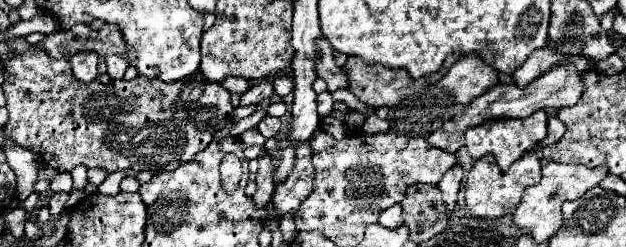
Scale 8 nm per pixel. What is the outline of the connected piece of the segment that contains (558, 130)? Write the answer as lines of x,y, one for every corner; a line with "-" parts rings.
548,117
548,135
542,139
542,143
538,147
546,147
546,145
554,145
560,141
560,137
564,135
564,123
558,117

